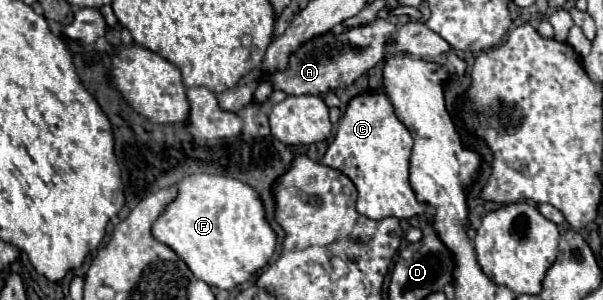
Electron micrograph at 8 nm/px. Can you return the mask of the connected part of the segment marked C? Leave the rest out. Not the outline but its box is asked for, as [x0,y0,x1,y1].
[323,90,425,220]

